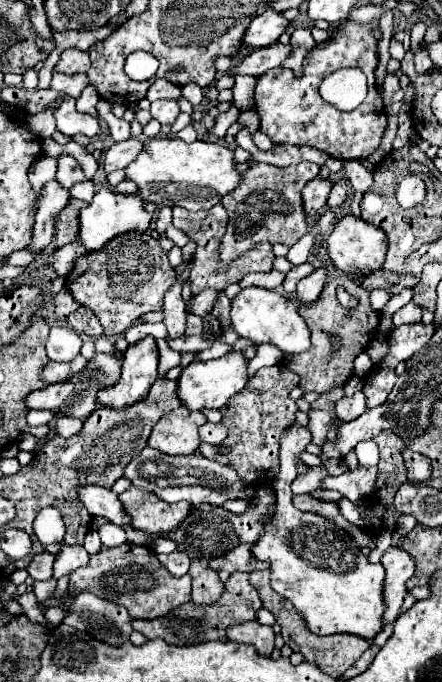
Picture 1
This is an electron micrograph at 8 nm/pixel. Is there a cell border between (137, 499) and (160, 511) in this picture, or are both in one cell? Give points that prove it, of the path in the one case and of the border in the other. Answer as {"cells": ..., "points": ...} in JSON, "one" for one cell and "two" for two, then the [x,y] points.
{"cells":"one","points":[[147,507]]}

